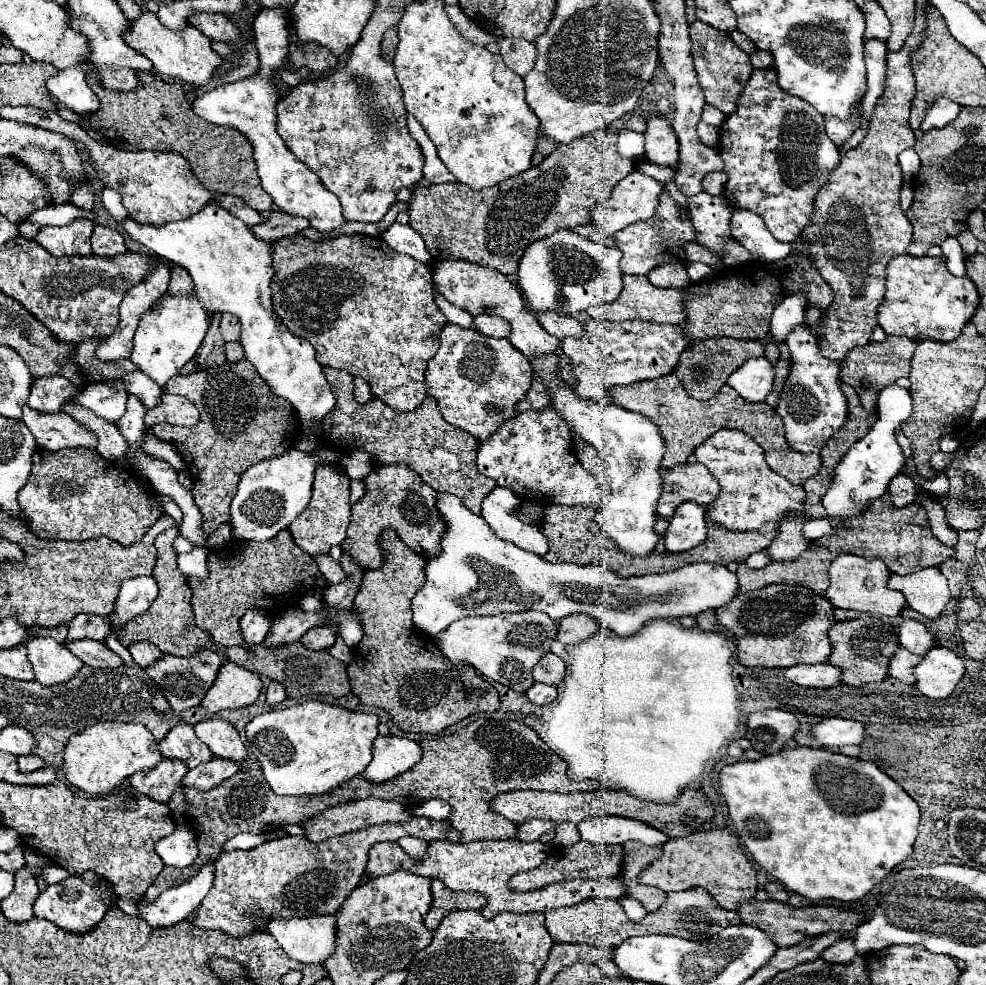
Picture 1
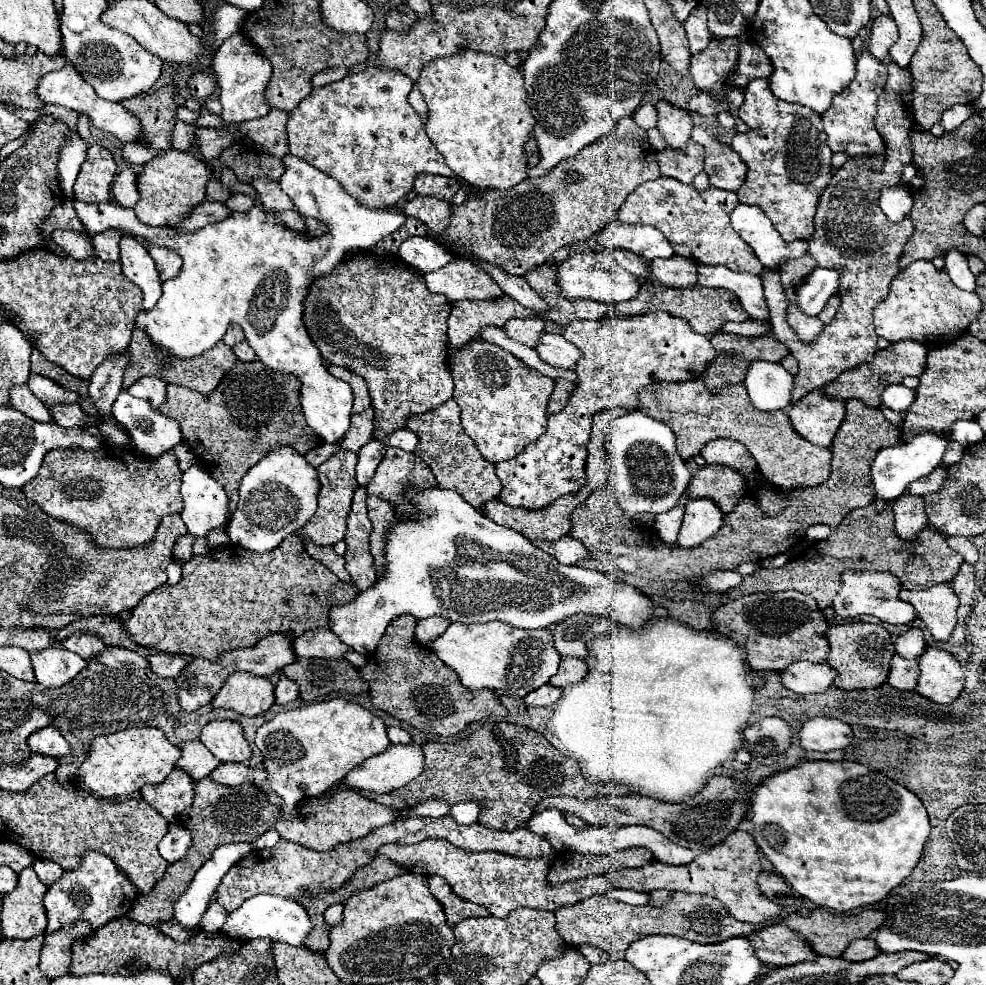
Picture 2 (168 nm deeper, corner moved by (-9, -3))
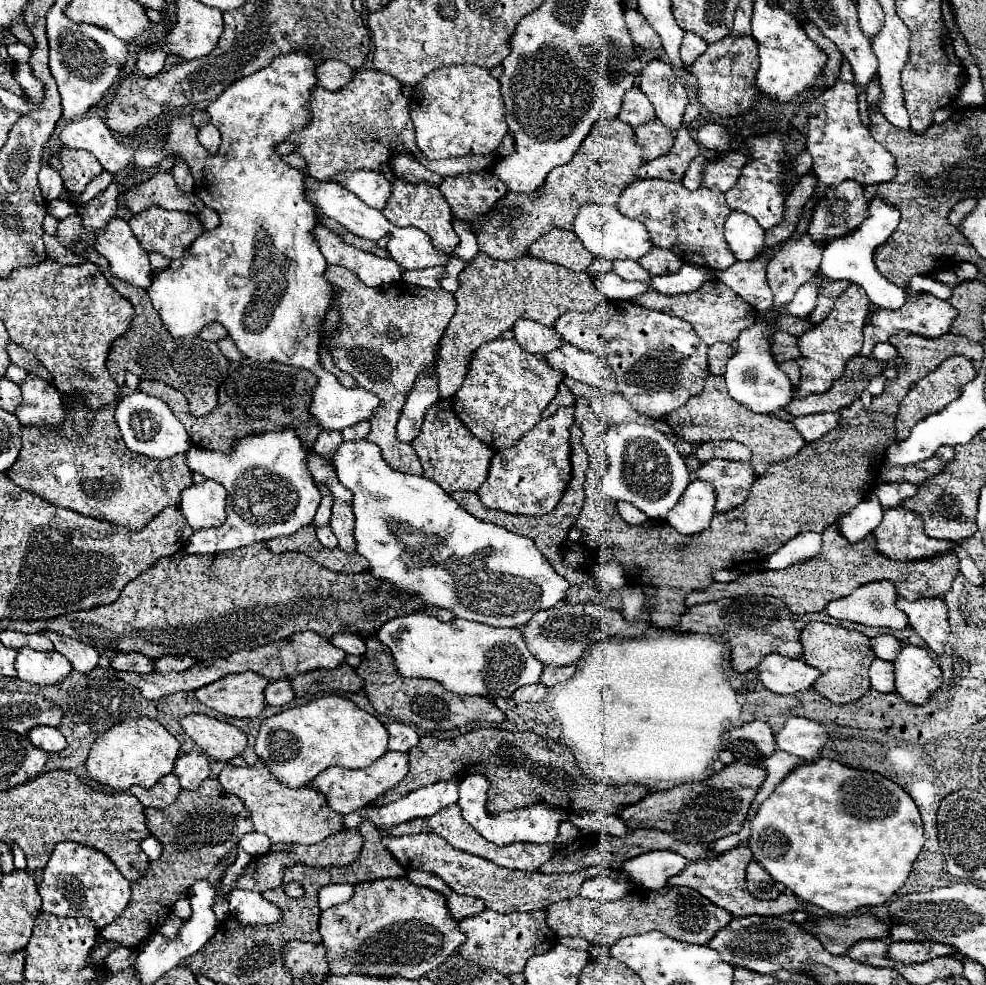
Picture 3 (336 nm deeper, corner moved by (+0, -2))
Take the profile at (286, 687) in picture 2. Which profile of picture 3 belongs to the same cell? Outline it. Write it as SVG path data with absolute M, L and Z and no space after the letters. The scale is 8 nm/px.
M278 679L278 681L270 681L264 689L264 697L268 705L274 707L282 707L286 703L290 703L294 699L294 691L288 683L288 679Z

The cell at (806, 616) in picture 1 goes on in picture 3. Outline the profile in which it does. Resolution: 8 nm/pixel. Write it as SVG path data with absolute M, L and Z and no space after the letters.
M736 597L688 607L678 621L678 631L706 633L710 637L720 633L720 639L724 639L724 643L732 649L730 665L740 673L756 669L762 657L770 653L786 657L802 655L800 633L790 623L790 611L782 601L774 597Z

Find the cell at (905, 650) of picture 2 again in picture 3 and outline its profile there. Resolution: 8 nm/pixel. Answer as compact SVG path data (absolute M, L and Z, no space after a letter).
M878 635L876 639L872 639L872 651L878 659L892 661L900 651L900 641L892 635Z

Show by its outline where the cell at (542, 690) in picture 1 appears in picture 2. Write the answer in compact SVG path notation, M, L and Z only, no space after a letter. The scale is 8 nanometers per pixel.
M545 684L537 690L533 690L531 694L527 694L523 698L523 702L529 706L529 708L553 708L561 698L561 690L551 686L551 684Z

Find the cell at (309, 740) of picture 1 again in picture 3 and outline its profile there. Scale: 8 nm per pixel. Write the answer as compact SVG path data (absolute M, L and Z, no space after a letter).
M328 695L262 721L254 751L280 783L298 789L332 765L346 769L368 767L388 751L388 731L374 715L362 711L350 699Z

